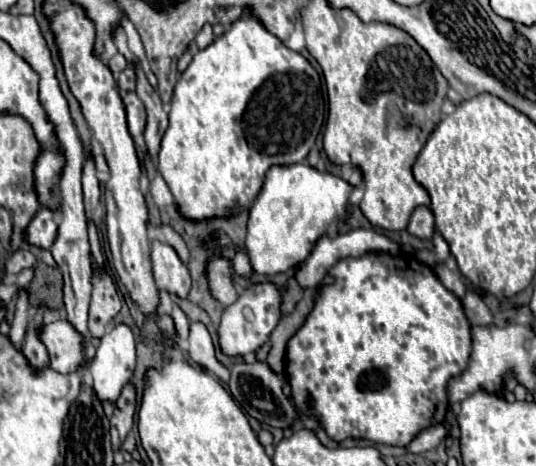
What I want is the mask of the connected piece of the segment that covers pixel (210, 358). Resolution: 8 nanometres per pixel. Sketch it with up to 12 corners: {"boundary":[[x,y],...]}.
{"boundary":[[192,322],[188,356],[208,374],[228,382],[204,324]]}

